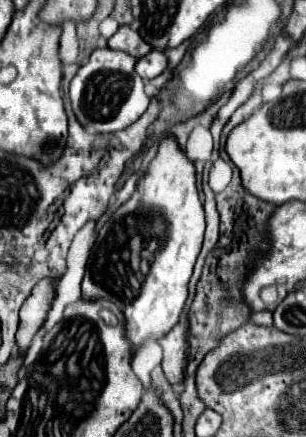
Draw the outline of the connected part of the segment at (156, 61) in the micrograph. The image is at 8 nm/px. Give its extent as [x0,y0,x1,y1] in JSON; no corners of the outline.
[135,51,167,81]

